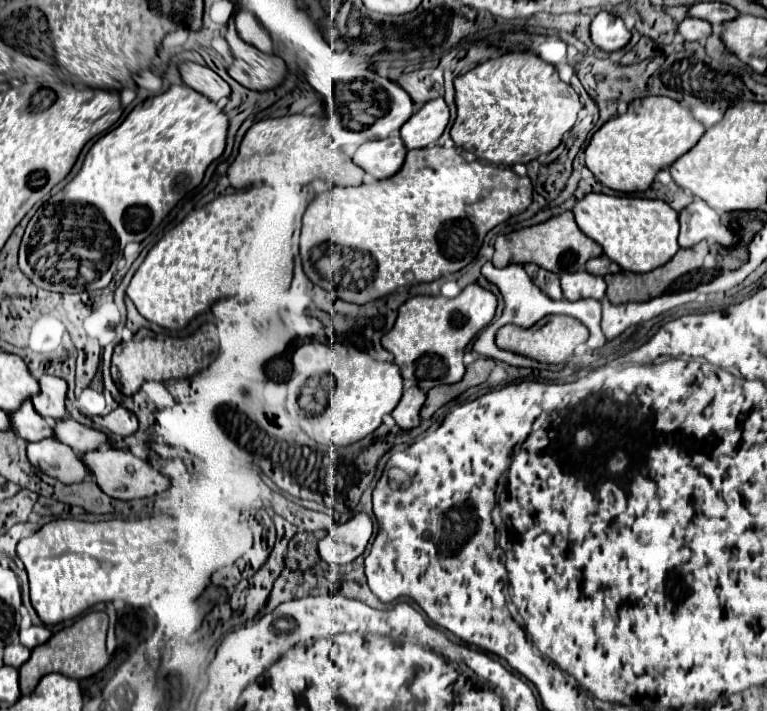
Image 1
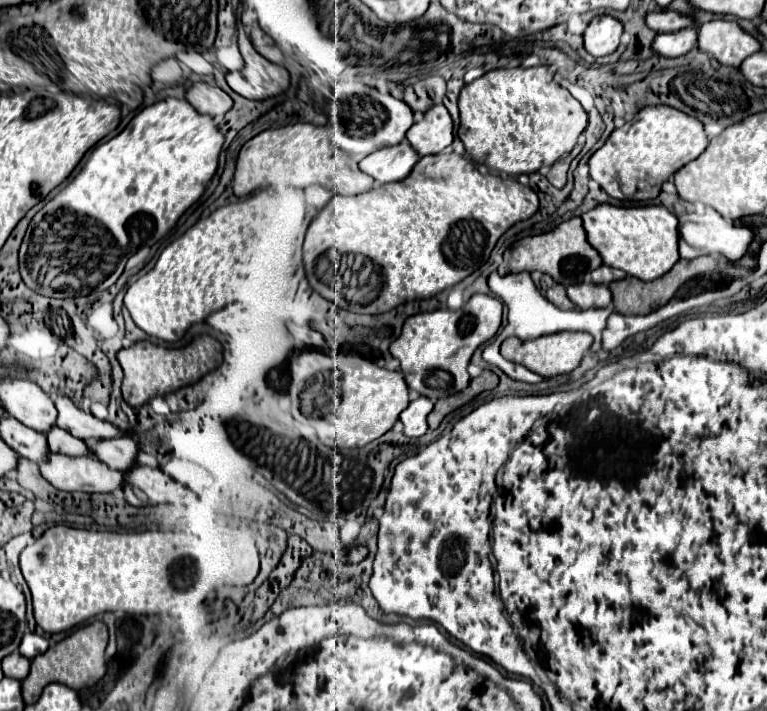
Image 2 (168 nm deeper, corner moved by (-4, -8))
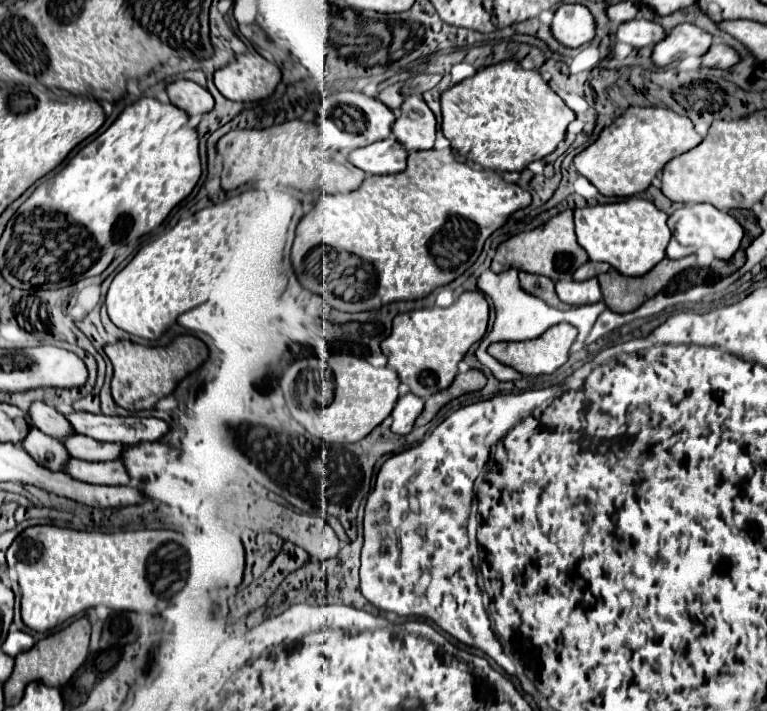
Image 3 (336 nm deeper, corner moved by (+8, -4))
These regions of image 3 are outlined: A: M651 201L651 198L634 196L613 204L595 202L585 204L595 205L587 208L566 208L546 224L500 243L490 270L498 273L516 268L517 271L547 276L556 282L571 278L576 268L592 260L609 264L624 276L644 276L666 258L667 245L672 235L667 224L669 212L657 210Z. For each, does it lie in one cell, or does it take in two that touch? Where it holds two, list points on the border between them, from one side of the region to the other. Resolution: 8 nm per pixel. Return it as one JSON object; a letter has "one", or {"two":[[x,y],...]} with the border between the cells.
{"A":{"two":[[574,208],[573,224],[576,239],[586,251],[589,259]]}}

